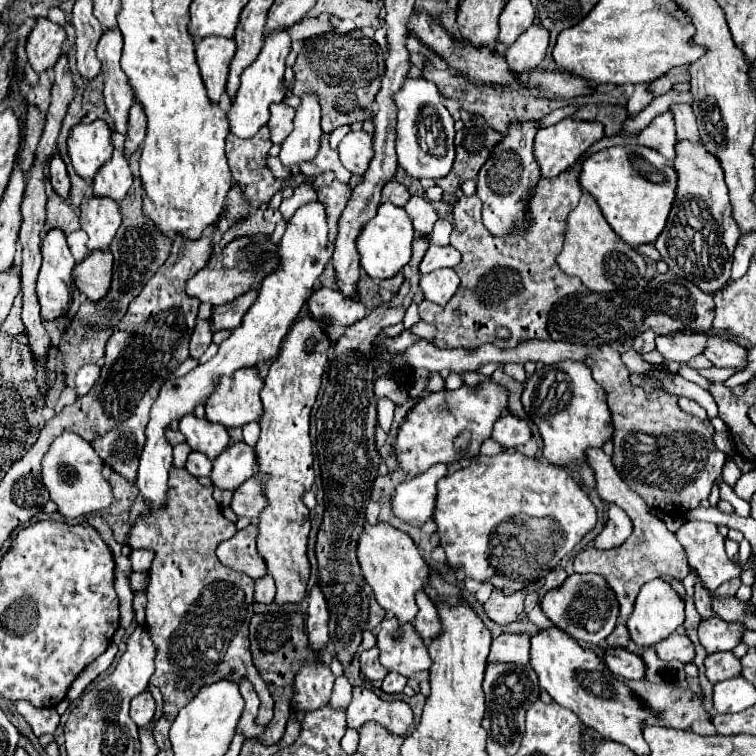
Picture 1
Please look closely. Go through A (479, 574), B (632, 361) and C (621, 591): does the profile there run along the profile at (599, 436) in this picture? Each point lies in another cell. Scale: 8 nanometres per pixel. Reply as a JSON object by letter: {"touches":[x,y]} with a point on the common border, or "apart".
{"A":{"touches":[561,466]},"B":"apart","C":{"touches":[588,449]}}

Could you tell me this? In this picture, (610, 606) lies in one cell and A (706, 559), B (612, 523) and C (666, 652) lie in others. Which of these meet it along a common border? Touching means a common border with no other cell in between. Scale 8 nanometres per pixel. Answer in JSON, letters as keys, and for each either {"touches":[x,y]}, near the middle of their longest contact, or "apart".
{"A":"apart","B":"apart","C":"apart"}

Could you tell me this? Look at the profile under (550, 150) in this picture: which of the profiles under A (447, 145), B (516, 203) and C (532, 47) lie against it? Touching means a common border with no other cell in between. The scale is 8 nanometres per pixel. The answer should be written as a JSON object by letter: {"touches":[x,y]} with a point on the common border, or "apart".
{"A":"apart","B":{"touches":[534,154]},"C":"apart"}

